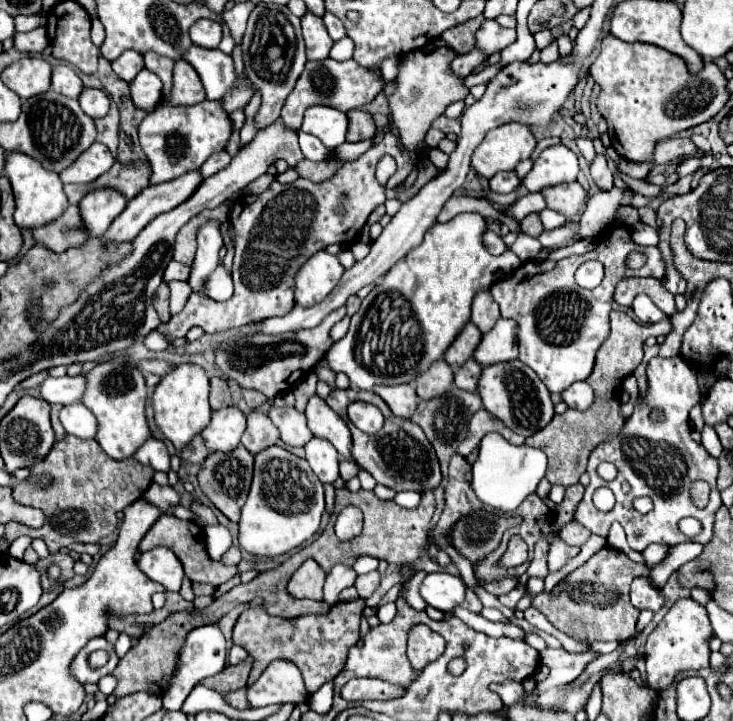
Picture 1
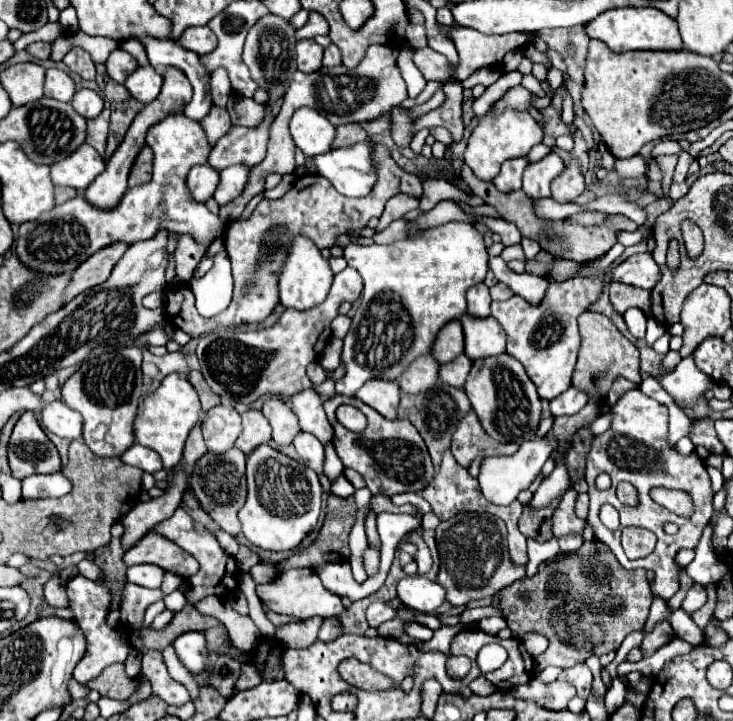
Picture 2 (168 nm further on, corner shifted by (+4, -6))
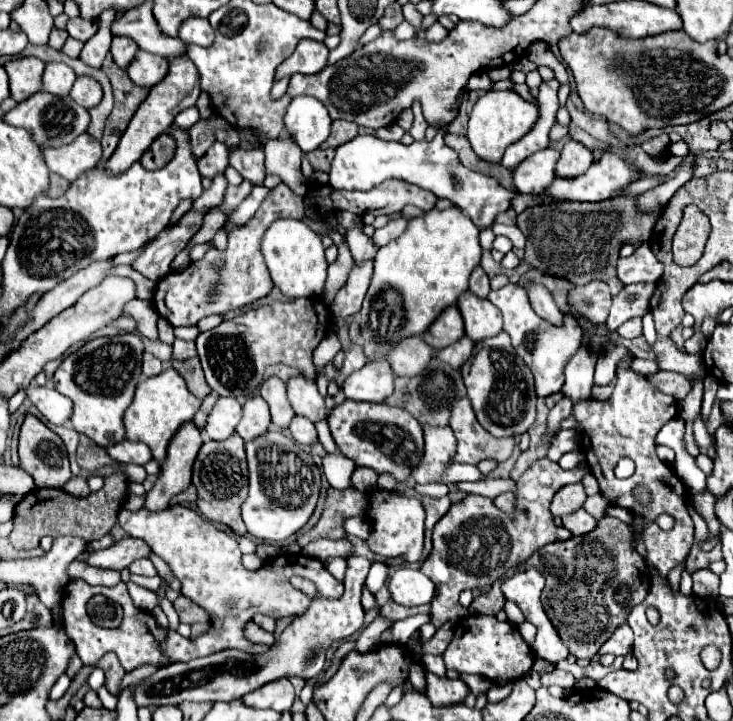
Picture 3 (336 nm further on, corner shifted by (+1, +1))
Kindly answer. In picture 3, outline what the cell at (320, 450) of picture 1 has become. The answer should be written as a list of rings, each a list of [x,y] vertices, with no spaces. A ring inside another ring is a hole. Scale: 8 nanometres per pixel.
[[[295,416],[289,430],[291,430],[293,440],[303,444],[303,446],[313,446],[317,442],[317,430],[315,430],[313,422],[309,422],[309,418]]]

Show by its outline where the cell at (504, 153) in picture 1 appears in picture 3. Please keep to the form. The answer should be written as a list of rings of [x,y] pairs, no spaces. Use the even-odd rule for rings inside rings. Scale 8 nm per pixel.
[[[491,90],[485,92],[477,104],[473,106],[471,114],[469,114],[469,132],[467,138],[475,150],[475,154],[487,162],[501,162],[503,152],[509,144],[517,142],[519,138],[523,138],[533,124],[537,122],[537,106],[525,98],[521,98],[517,92],[509,90],[509,92],[499,92],[499,90]]]

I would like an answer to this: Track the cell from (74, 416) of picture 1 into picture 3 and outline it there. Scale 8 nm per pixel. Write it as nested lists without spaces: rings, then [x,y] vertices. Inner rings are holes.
[[[27,386],[25,396],[33,402],[33,406],[53,424],[67,424],[71,418],[73,404],[69,398],[59,394],[55,388],[47,386]]]

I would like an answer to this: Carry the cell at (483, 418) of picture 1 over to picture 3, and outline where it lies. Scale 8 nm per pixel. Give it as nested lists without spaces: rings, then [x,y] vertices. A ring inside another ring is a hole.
[[[459,398],[453,404],[449,426],[457,438],[457,452],[453,462],[479,464],[487,458],[503,462],[515,448],[513,438],[495,438],[477,422],[469,398]]]

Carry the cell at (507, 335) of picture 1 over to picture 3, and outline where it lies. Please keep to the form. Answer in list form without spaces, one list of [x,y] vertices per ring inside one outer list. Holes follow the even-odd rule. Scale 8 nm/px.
[[[467,290],[457,300],[457,306],[465,320],[465,334],[473,342],[481,342],[501,332],[501,312],[487,298],[477,298],[471,290]]]

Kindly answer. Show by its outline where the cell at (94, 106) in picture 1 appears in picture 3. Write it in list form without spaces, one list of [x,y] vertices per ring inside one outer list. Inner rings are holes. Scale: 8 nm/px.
[[[79,76],[75,80],[75,86],[71,90],[71,98],[83,106],[83,108],[93,108],[101,102],[103,98],[103,90],[101,90],[101,84],[97,80],[93,80],[91,76]]]

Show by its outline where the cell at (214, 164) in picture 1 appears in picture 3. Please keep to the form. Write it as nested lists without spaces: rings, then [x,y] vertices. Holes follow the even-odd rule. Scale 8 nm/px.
[[[233,148],[231,156],[229,156],[229,164],[253,186],[261,186],[265,180],[265,164],[263,162],[265,162],[265,158],[263,158],[261,148],[253,148],[253,150]]]

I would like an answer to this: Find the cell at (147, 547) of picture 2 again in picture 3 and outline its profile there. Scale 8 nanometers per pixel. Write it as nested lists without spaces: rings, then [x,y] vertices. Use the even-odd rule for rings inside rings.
[[[129,536],[129,538],[123,538],[123,540],[115,542],[113,546],[105,548],[105,550],[91,552],[89,558],[87,558],[87,564],[95,566],[95,568],[101,568],[101,570],[117,570],[117,572],[121,572],[131,562],[135,562],[139,558],[147,558],[149,552],[151,550],[143,540]]]

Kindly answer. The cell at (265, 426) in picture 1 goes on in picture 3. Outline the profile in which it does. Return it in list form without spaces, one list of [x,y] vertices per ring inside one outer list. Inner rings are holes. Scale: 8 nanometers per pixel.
[[[251,396],[243,404],[243,418],[241,418],[239,426],[235,428],[235,432],[243,440],[253,440],[253,438],[265,434],[269,424],[271,424],[271,414],[269,414],[267,402],[261,396]]]

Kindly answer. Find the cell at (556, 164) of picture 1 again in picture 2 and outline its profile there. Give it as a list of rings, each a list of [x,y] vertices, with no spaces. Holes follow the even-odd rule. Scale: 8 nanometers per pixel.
[[[554,151],[548,153],[542,161],[530,163],[524,171],[524,179],[522,179],[522,191],[530,197],[530,199],[538,199],[538,197],[550,197],[550,183],[566,169],[564,161],[560,159],[560,155],[556,155]]]

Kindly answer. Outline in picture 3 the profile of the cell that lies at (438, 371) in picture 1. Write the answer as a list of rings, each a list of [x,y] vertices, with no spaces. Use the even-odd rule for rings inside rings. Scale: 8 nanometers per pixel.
[[[421,336],[405,338],[389,350],[389,364],[397,376],[417,376],[425,370],[433,356],[433,348],[423,342]]]

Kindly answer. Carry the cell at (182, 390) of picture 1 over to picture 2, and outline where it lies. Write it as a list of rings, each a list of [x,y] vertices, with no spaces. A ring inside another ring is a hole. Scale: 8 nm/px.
[[[182,373],[166,375],[162,379],[162,383],[158,385],[158,389],[144,399],[142,417],[138,415],[134,421],[136,443],[154,449],[162,457],[166,471],[174,469],[182,461],[184,441],[186,441],[190,429],[200,421],[200,415],[202,415],[198,393],[192,389],[192,385],[188,381],[190,379]]]

